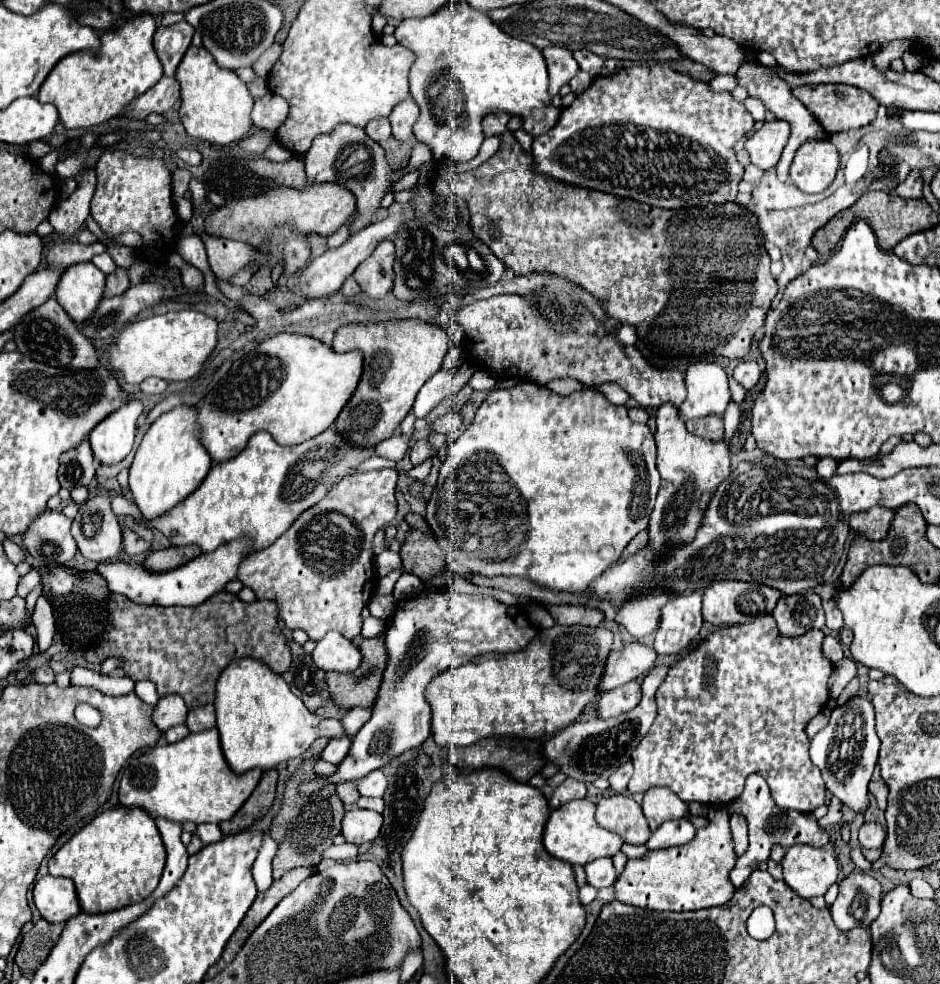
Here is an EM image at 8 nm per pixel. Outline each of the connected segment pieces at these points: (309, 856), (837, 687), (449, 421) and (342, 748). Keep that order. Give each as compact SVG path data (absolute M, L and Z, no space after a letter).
M320 756L304 760L300 764L300 768L294 772L294 776L286 782L286 790L284 790L284 798L282 798L282 806L280 812L274 816L272 826L270 826L270 836L278 842L278 852L274 856L272 868L274 868L274 880L278 880L284 872L298 868L298 866L318 866L320 864L320 856L322 852L332 844L332 838L336 834L340 834L340 822L344 816L344 804L340 802L338 794L336 794L336 786L326 784L324 788L320 788L316 794L300 794L298 786L302 782L308 782L316 776L314 772L314 764Z
M844 658L844 660L836 662L832 678L830 678L830 694L832 694L832 698L836 698L854 676L856 676L856 662L852 658Z
M450 412L450 414L442 416L442 418L438 418L432 424L432 428L436 432L444 432L446 436L452 436L452 434L456 434L462 428L462 414L460 412Z
M336 738L336 740L330 740L328 746L322 750L322 758L334 766L338 766L346 756L348 756L348 750L350 750L352 742L350 738Z

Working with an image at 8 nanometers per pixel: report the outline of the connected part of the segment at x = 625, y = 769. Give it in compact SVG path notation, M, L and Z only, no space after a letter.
M632 762L622 764L622 766L619 766L618 770L609 777L610 788L616 793L624 794L630 778L632 778Z

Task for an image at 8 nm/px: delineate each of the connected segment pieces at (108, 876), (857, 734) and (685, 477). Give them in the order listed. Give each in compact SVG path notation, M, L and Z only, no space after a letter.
M114 808L108 812L102 812L92 822L88 822L80 832L76 832L50 858L48 872L52 876L72 878L82 910L88 914L90 912L100 914L100 912L112 912L116 908L124 908L124 906L130 906L134 902L148 898L154 892L154 888L158 886L164 864L166 864L166 850L164 850L164 844L162 844L154 818L140 808Z
M852 698L844 706L832 710L830 722L820 730L810 742L810 758L822 770L826 790L836 796L844 808L850 808L856 814L866 814L870 808L868 782L876 768L880 740L874 730L874 706L866 698Z
M672 404L658 408L656 422L658 432L654 436L658 446L658 472L662 476L662 486L650 516L648 548L652 552L664 552L668 546L684 546L684 542L692 542L708 510L712 494L720 482L730 476L730 454L726 442L704 440L690 434L678 416L678 408Z

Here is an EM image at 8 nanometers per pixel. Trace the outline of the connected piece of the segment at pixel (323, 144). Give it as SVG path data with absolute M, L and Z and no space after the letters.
M340 124L336 126L334 132L314 138L312 148L304 154L304 162L306 162L308 180L316 184L324 184L324 182L340 184L348 188L352 194L356 194L358 214L356 214L356 220L350 224L350 236L354 236L358 230L372 224L372 218L376 216L388 188L408 172L408 170L402 170L402 172L392 170L386 162L382 146L370 140L362 128L352 124Z

